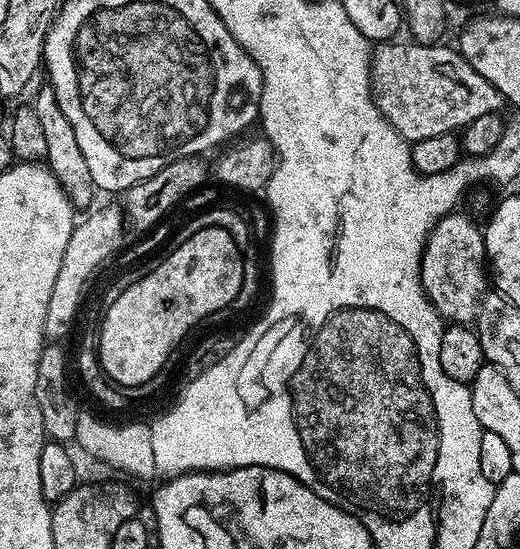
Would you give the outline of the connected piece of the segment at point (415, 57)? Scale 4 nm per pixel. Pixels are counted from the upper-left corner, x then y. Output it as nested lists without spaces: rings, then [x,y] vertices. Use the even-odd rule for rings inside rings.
[[[393,40],[388,44],[381,44],[371,54],[371,81],[373,83],[373,102],[379,112],[402,134],[405,141],[412,144],[419,140],[434,138],[440,134],[452,134],[460,131],[471,120],[479,116],[496,114],[503,106],[501,93],[490,82],[483,80],[467,64],[467,60],[452,45],[434,44],[421,46],[412,40]]]

